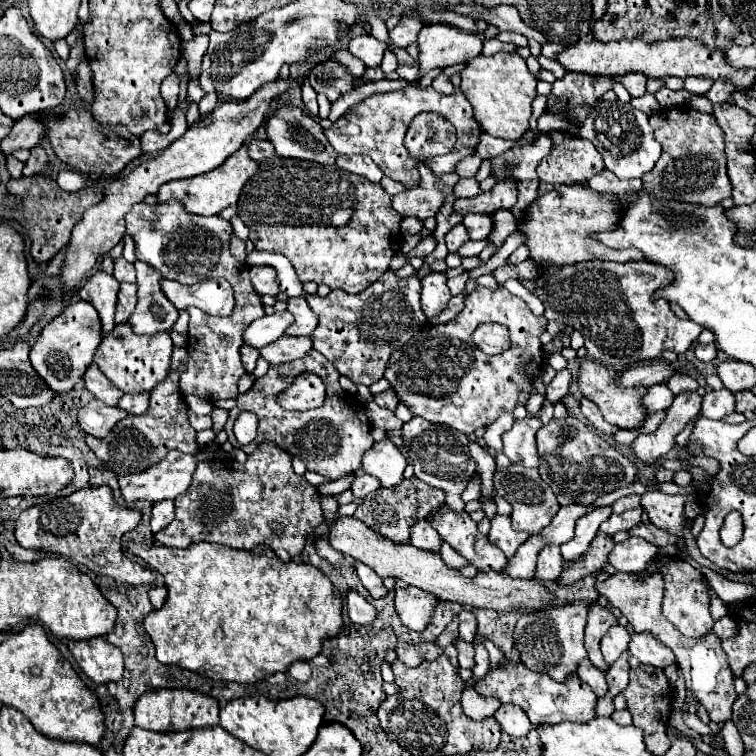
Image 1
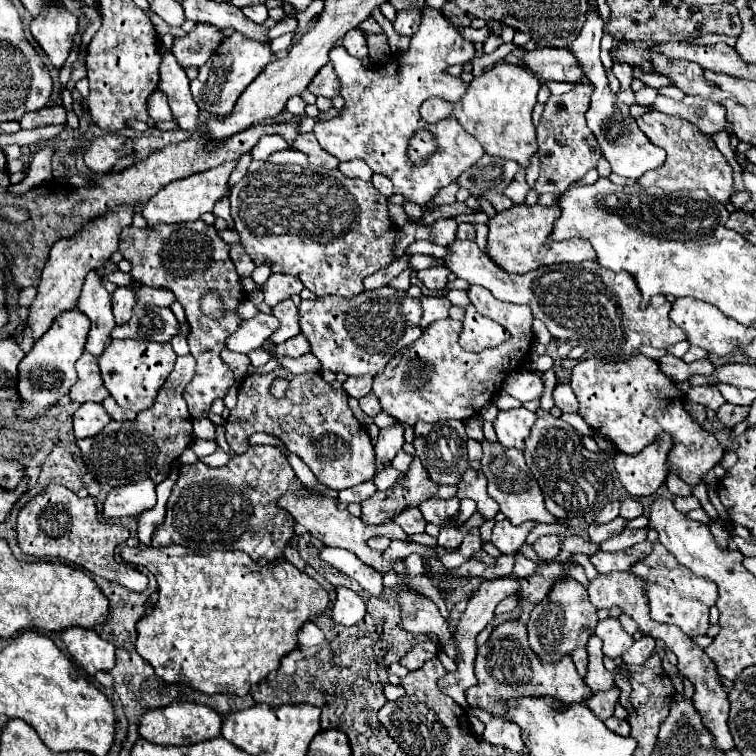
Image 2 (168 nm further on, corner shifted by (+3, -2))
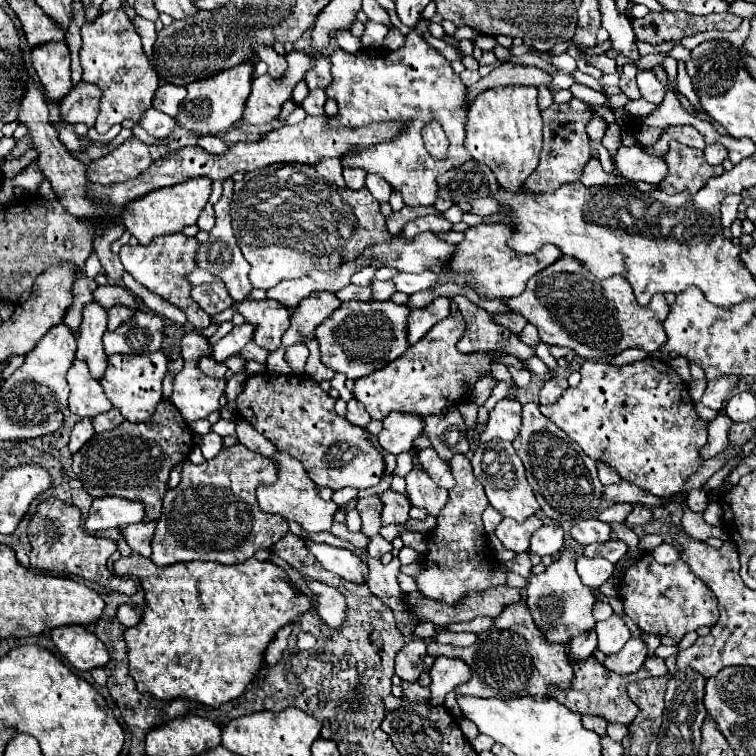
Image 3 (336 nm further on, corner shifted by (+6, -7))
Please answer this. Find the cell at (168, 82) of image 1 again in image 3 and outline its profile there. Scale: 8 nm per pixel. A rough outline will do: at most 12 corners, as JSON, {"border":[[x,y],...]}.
{"border":[[154,110],[142,114],[140,126],[156,138],[170,136],[174,118]]}

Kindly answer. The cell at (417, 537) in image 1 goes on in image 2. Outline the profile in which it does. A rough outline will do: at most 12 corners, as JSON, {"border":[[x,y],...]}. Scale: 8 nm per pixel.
{"border":[[415,507],[395,515],[407,535],[425,533],[427,525]]}

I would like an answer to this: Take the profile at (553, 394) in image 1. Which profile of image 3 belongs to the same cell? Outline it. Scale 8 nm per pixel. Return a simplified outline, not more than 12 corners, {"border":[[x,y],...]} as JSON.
{"border":[[508,366],[516,386],[526,388],[530,372],[526,368]]}

